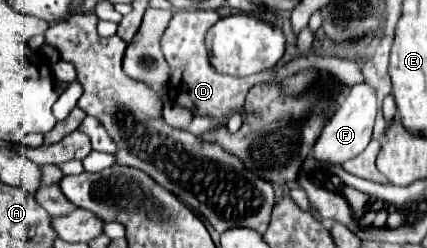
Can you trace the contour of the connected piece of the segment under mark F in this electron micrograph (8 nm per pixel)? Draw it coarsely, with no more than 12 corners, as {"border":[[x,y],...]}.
{"border":[[354,85],[324,125],[312,155],[356,157],[372,139],[376,95]]}

